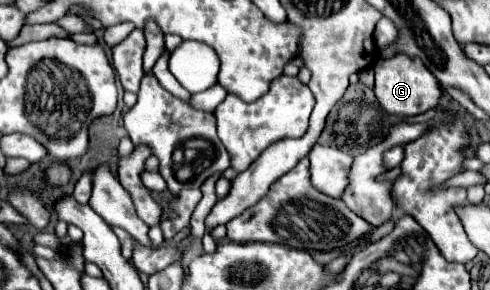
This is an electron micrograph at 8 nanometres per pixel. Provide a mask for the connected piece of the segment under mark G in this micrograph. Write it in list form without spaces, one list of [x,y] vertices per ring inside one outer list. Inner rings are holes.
[[[396,54],[388,60],[378,60],[372,68],[374,68],[374,74],[376,74],[374,94],[380,102],[380,106],[388,114],[416,116],[416,114],[424,114],[426,110],[430,110],[438,104],[438,98],[442,94],[442,86],[436,82],[434,74],[430,74],[426,70],[426,66],[420,62],[420,58],[410,58],[406,54]]]

